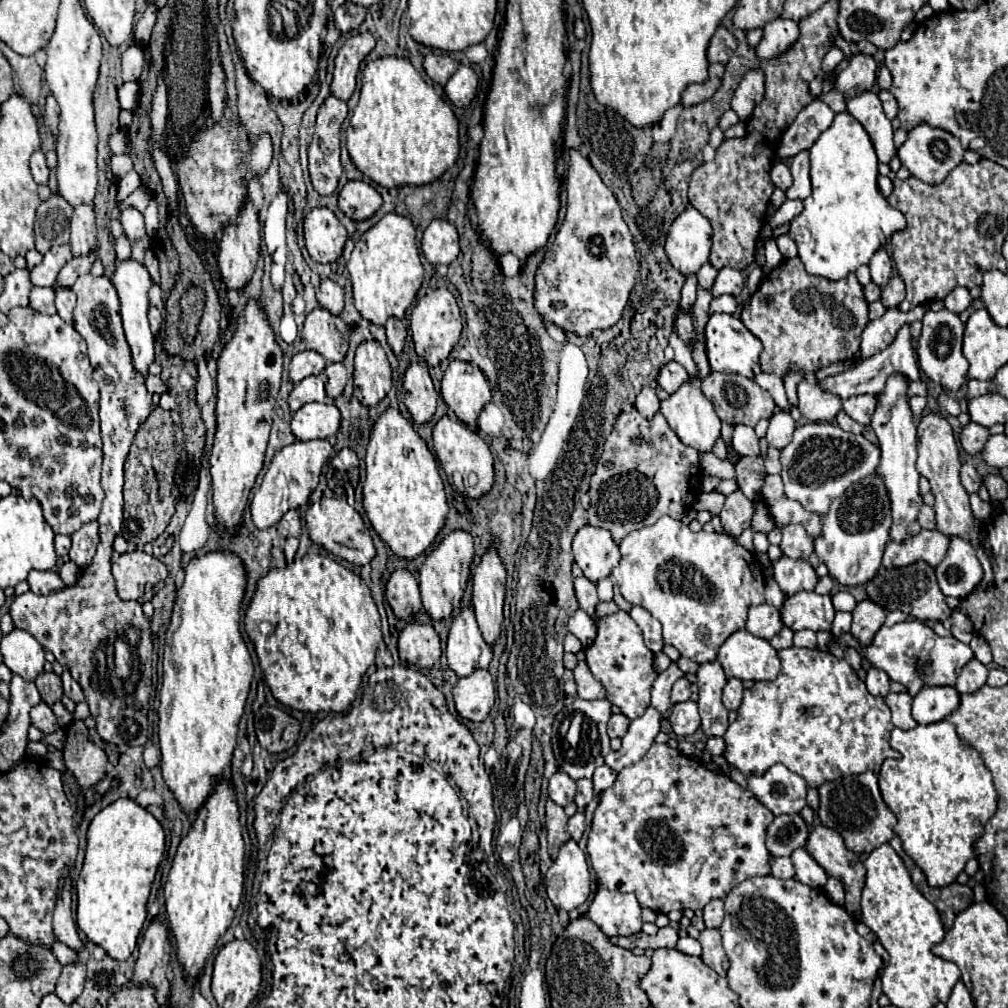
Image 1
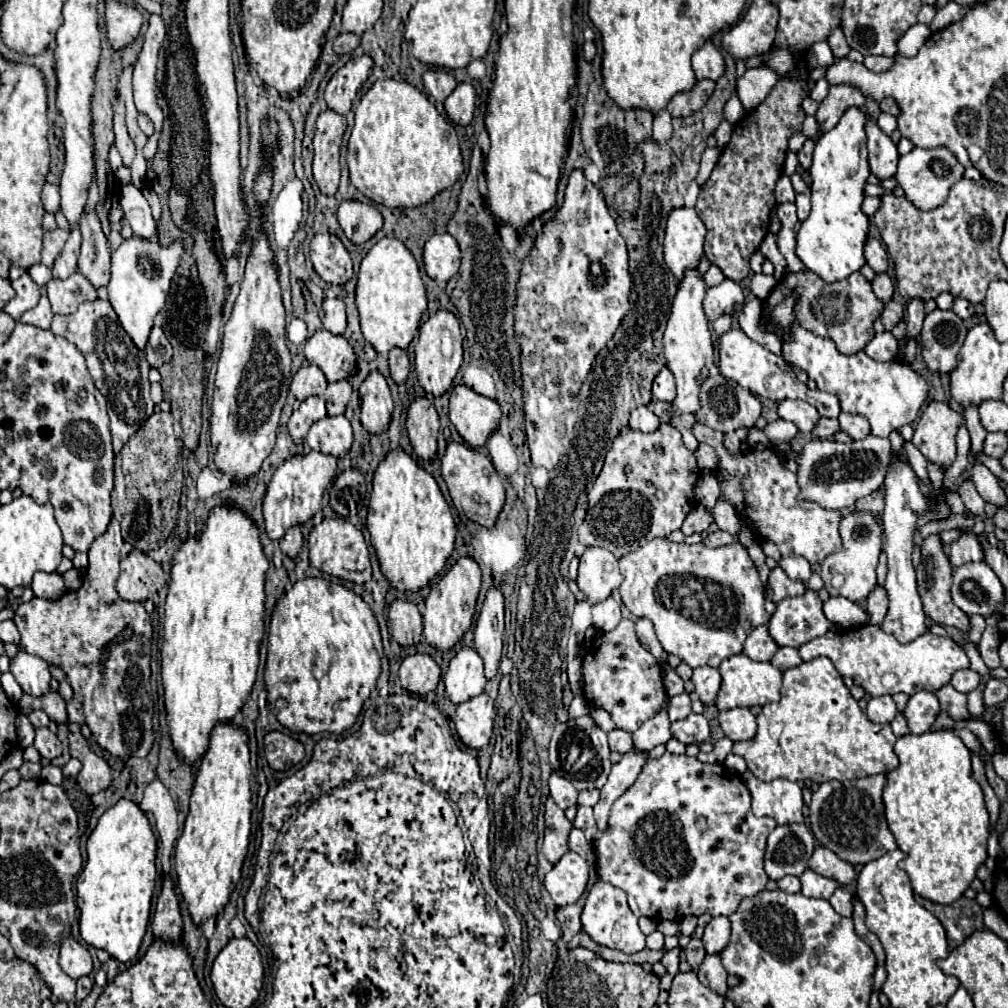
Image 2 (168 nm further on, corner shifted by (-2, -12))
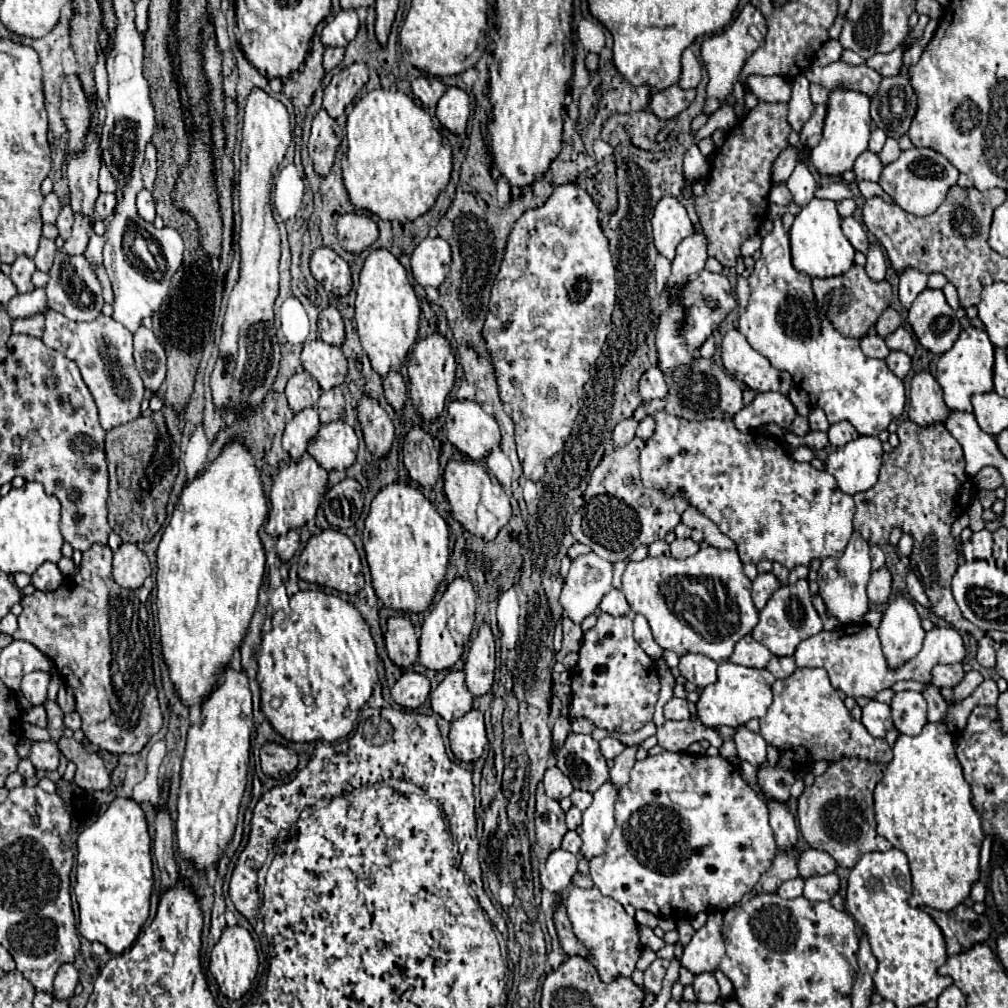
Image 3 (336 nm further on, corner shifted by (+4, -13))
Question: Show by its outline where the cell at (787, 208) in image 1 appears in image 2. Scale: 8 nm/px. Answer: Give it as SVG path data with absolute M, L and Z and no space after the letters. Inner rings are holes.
M796 195L796 207L798 207L798 219L804 221L810 213L810 197L808 195Z

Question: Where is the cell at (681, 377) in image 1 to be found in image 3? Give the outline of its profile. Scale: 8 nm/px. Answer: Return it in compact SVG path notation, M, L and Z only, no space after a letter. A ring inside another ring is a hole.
M650 368L640 378L640 398L648 402L652 398L666 398L666 394L668 394L668 386L664 374L660 372L660 368Z

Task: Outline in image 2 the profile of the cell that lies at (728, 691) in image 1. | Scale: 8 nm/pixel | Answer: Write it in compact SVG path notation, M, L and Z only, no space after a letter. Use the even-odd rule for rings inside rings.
M746 707L720 713L720 727L732 741L748 741L756 735L756 717Z

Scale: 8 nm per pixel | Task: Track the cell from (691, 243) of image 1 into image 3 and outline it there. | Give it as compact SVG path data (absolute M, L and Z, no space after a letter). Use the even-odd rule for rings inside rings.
M662 198L652 216L652 234L658 252L674 260L676 246L690 234L694 234L694 226L688 218L686 208L676 198Z

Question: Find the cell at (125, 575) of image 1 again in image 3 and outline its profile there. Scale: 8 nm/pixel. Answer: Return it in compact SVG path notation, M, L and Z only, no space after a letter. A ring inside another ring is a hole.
M122 544L114 554L112 574L118 586L126 590L138 590L152 574L152 566L148 562L148 556L138 546Z

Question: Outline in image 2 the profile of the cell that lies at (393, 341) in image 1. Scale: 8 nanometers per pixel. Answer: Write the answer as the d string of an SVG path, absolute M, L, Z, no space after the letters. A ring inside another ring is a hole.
M392 349L390 351L390 377L394 383L406 383L406 377L410 373L410 361L408 353L404 349Z

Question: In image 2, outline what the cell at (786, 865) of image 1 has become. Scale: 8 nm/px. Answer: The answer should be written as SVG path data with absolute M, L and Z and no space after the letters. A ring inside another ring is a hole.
M786 875L784 879L778 881L778 889L786 891L786 893L800 893L800 881L798 881L798 877Z

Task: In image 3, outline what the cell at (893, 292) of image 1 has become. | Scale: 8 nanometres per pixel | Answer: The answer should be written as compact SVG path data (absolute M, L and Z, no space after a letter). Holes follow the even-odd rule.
M888 308L888 310L884 310L882 312L882 316L878 318L878 322L876 322L876 330L878 330L878 336L888 336L890 332L894 332L898 326L902 324L902 320L900 320L900 314L894 310L894 308Z

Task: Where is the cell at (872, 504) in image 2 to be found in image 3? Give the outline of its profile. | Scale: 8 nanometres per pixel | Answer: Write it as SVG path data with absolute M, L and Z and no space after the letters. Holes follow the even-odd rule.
M906 420L898 428L898 438L900 446L882 456L878 482L870 490L854 494L854 530L858 530L871 545L884 545L893 528L906 526L914 538L910 556L912 570L930 598L930 610L956 630L968 632L980 640L984 632L958 614L958 606L954 606L954 596L950 594L950 578L958 568L958 552L956 542L950 536L950 526L968 510L970 496L974 494L974 484L964 472L962 446L944 424L920 428Z

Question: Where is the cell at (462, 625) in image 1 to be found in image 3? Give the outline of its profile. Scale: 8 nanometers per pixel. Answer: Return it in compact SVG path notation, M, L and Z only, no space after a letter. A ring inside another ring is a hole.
M452 670L432 692L432 710L452 722L472 708L472 694L464 682L464 670Z

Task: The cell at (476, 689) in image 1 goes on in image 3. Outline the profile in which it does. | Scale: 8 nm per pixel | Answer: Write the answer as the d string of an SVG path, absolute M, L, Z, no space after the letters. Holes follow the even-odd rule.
M470 710L462 718L450 724L450 748L456 758L464 762L474 762L482 756L486 740L484 714L480 710Z

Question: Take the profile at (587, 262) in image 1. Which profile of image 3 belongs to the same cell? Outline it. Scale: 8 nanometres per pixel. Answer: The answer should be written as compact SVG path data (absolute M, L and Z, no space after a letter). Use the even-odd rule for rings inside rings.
M572 182L570 184L560 184L560 186L554 188L552 196L548 198L548 202L544 206L540 206L538 210L528 210L514 224L512 234L510 234L508 244L506 244L506 252L504 252L504 260L502 260L498 278L496 278L496 282L492 286L490 312L486 316L484 332L482 334L486 338L486 346L488 346L488 352L492 356L494 368L496 368L498 392L500 392L502 404L504 404L504 408L508 406L508 410L512 412L514 424L516 424L516 448L518 448L520 462L524 466L524 474L528 478L532 478L532 480L540 480L544 476L544 470L546 470L548 460L562 452L562 446L564 446L566 438L570 436L572 426L574 426L574 420L578 416L578 390L588 382L590 368L594 366L596 358L600 356L602 344L606 342L606 336L610 334L610 326L612 326L610 316L612 316L612 310L614 310L614 304L616 304L618 284L616 284L616 268L614 268L612 254L610 254L610 248L608 246L610 246L608 244L608 238L604 236L604 232L600 228L600 222L598 222L598 206L594 204L592 196L584 188L580 188L580 186L572 184Z

